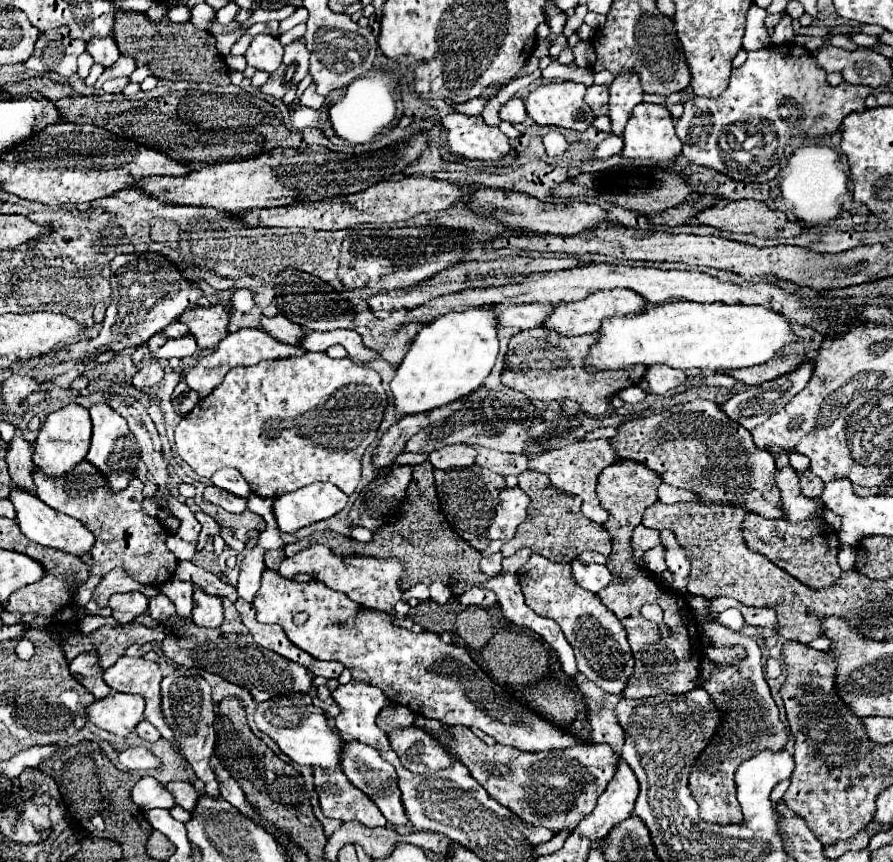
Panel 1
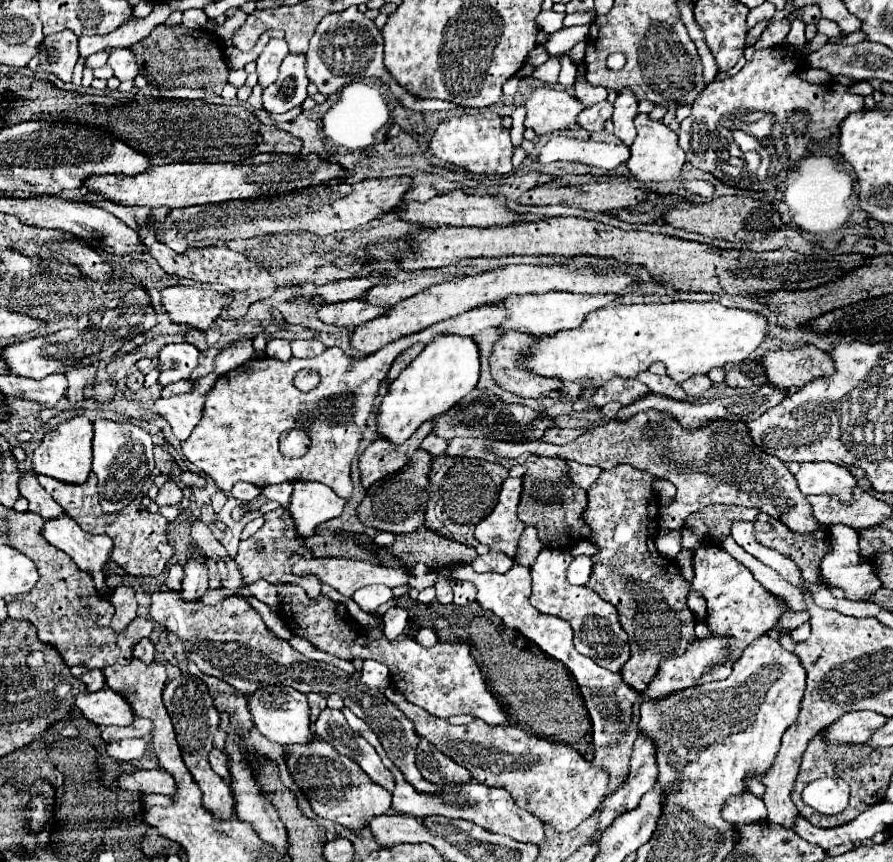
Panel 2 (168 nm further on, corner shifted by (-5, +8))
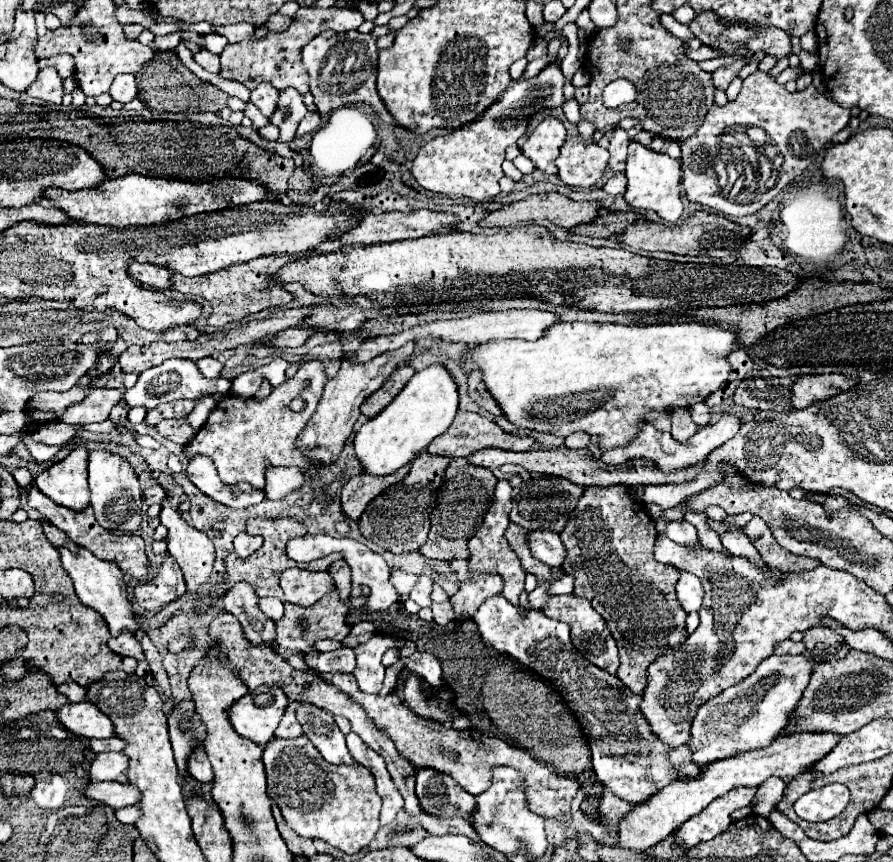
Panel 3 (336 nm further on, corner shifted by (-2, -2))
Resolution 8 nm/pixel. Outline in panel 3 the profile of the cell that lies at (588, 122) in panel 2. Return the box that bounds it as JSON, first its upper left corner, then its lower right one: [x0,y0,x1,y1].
[556,134,608,188]

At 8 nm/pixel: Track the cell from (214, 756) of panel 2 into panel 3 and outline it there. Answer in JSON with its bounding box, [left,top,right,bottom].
[188,750,214,784]

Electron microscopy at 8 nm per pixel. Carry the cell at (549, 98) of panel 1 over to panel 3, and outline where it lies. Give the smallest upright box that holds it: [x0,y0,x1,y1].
[520,118,566,174]

